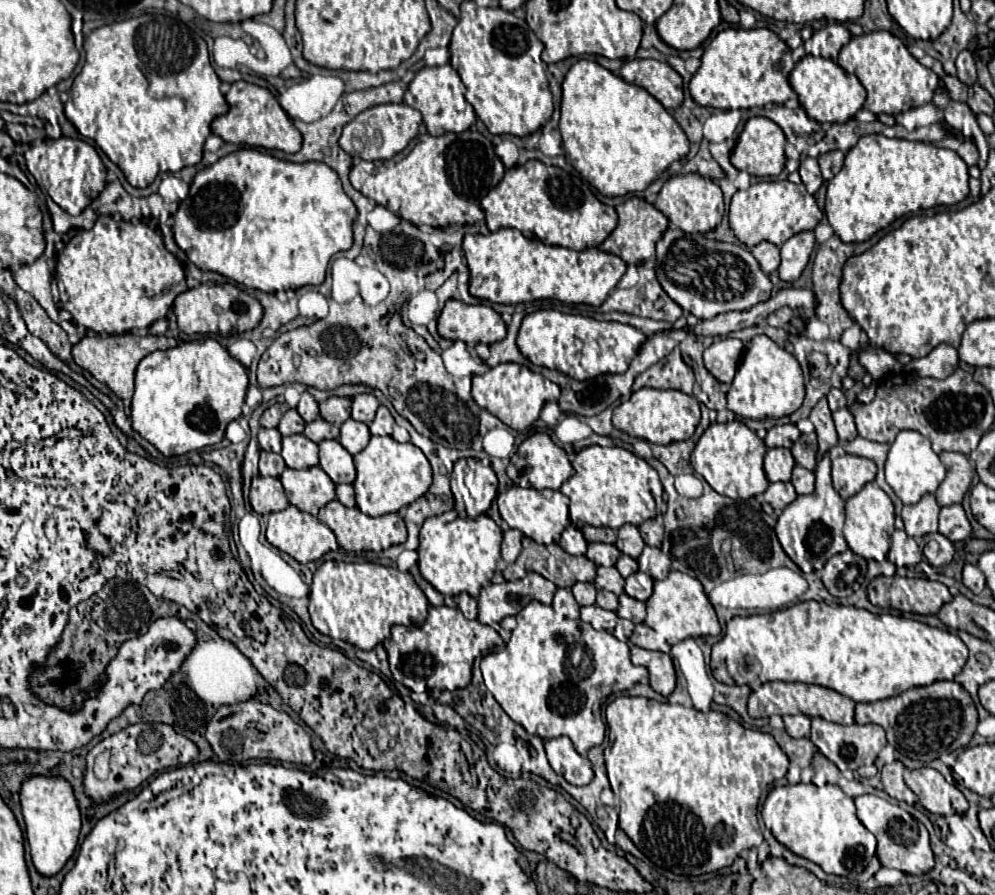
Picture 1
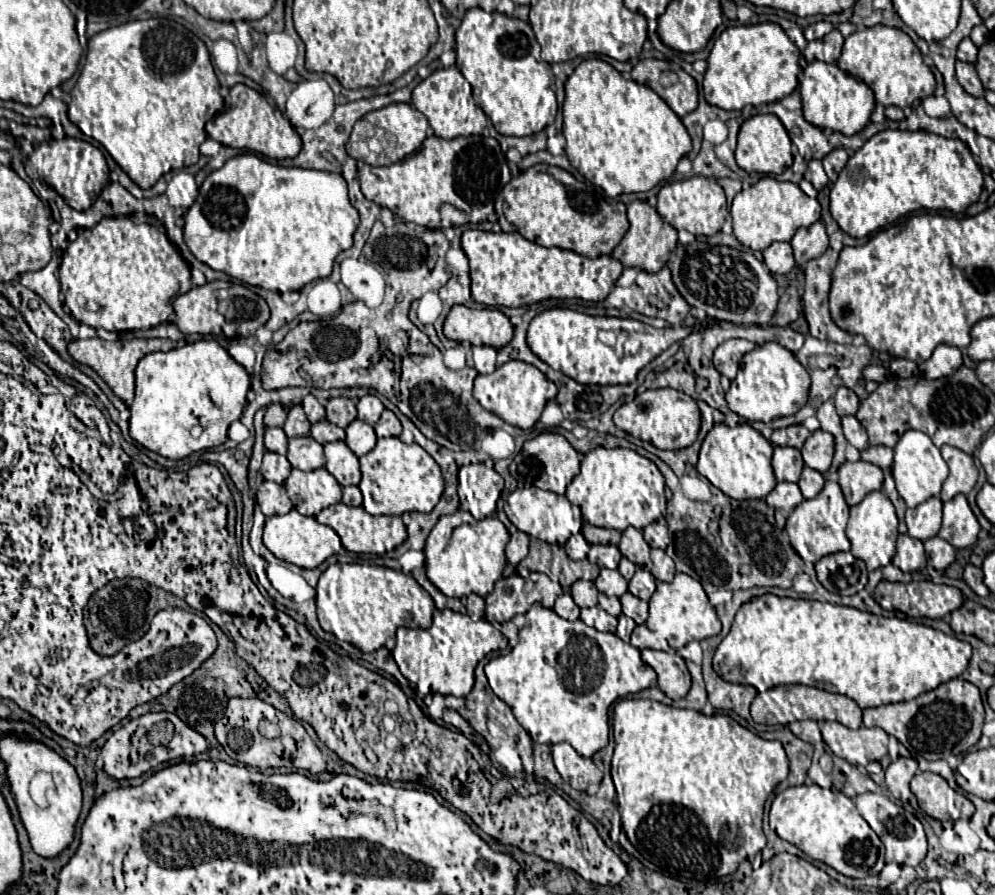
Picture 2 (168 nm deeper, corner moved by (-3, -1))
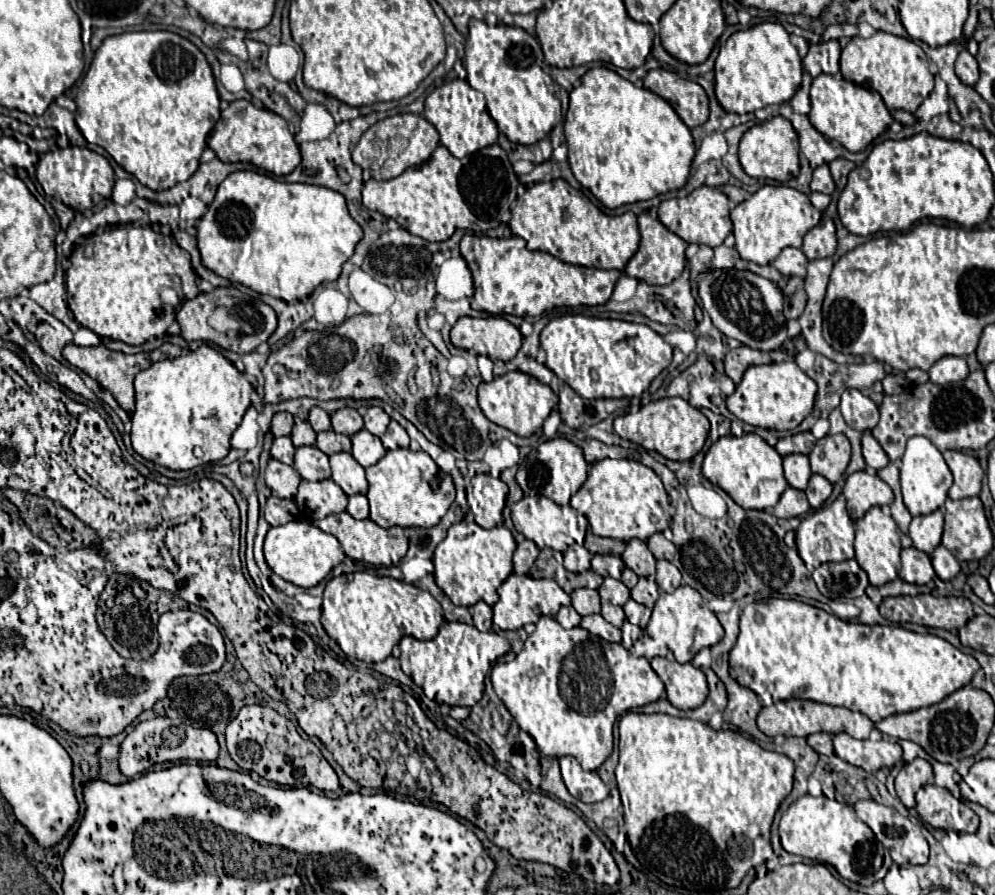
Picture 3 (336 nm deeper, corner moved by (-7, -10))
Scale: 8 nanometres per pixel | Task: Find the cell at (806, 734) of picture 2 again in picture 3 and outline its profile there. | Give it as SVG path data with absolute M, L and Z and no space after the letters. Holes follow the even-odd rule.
M813 733L807 737L807 743L821 755L827 755L827 757L833 755L833 741L829 733Z

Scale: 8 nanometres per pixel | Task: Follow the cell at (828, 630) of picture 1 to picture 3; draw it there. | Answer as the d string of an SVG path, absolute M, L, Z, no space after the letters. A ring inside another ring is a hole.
M763 599L763 601L755 601L749 603L743 613L741 613L741 627L739 627L739 637L735 647L731 649L729 655L729 673L733 675L733 679L737 679L741 685L749 687L751 691L755 691L757 696L765 697L769 693L774 702L783 701L783 699L809 699L809 701L817 701L817 703L827 703L827 705L841 705L847 707L851 711L859 711L863 715L867 715L871 721L881 721L889 715L895 713L907 713L907 711L915 711L921 707L929 707L935 705L939 701L943 701L947 695L951 695L953 691L961 689L963 685L967 685L973 675L979 671L979 663L977 659L973 659L971 655L961 653L957 647L953 647L949 641L937 637L937 635L921 635L915 631L907 631L903 627L883 627L883 625L861 625L861 623L851 623L851 621L843 621L823 609L811 607L803 601L795 601L795 599Z

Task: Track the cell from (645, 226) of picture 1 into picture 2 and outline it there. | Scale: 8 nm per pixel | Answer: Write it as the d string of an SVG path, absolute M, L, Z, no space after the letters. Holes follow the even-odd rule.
M633 200L627 206L627 218L629 218L629 230L625 232L623 240L615 246L611 256L619 260L623 266L641 268L645 272L661 270L661 266L667 264L669 254L673 252L673 246L677 244L677 230L671 224L667 224L653 206L641 200Z

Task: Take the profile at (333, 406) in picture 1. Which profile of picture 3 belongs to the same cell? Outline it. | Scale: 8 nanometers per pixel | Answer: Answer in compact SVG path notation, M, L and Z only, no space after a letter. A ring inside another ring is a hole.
M339 409L331 415L331 421L333 421L335 433L343 433L349 437L363 429L363 419L355 409Z

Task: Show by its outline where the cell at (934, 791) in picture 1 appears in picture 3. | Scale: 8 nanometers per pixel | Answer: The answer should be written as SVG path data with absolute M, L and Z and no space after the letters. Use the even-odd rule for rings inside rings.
M925 785L917 793L919 817L935 829L976 833L979 817L965 802L955 799L947 789Z

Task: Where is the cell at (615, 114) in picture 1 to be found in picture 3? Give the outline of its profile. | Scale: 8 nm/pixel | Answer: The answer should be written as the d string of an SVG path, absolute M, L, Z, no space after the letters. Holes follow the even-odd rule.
M607 67L589 69L581 85L571 91L565 142L575 179L609 209L685 187L695 157L691 131L675 109L653 91L635 87Z

